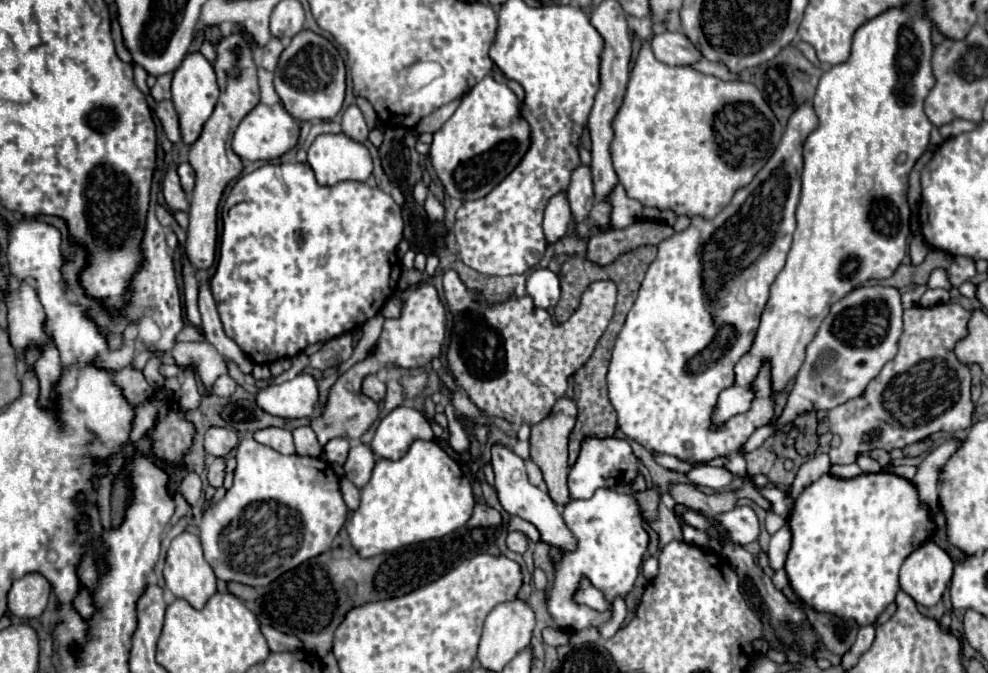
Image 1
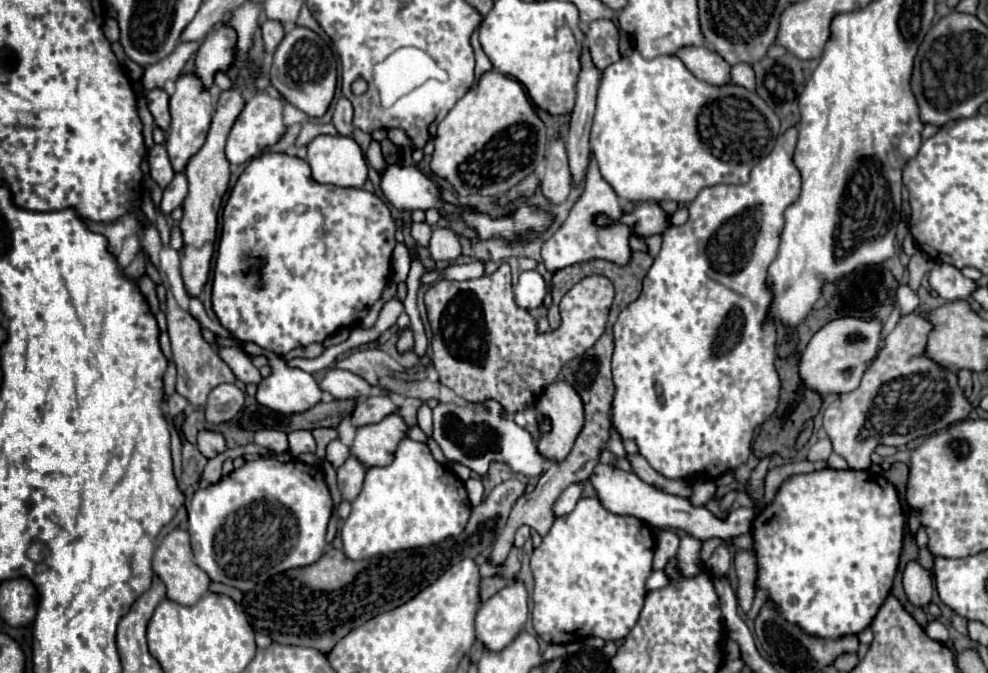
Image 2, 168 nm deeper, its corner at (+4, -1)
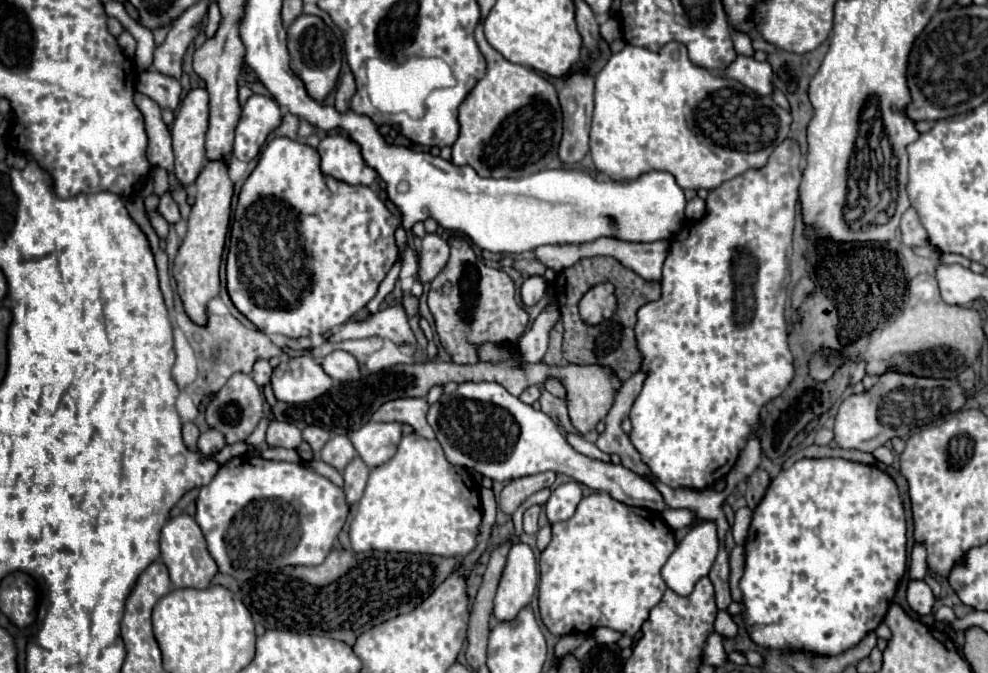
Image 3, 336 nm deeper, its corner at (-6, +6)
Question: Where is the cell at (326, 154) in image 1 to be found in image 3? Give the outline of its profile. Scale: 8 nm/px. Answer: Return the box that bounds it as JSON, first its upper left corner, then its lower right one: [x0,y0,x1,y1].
[318,135,376,185]

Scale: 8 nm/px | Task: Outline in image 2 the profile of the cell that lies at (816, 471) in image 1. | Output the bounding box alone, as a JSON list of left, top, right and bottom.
[808,438,832,462]

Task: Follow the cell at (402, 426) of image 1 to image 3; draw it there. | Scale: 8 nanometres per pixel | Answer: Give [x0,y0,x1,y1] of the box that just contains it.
[350,423,400,469]

